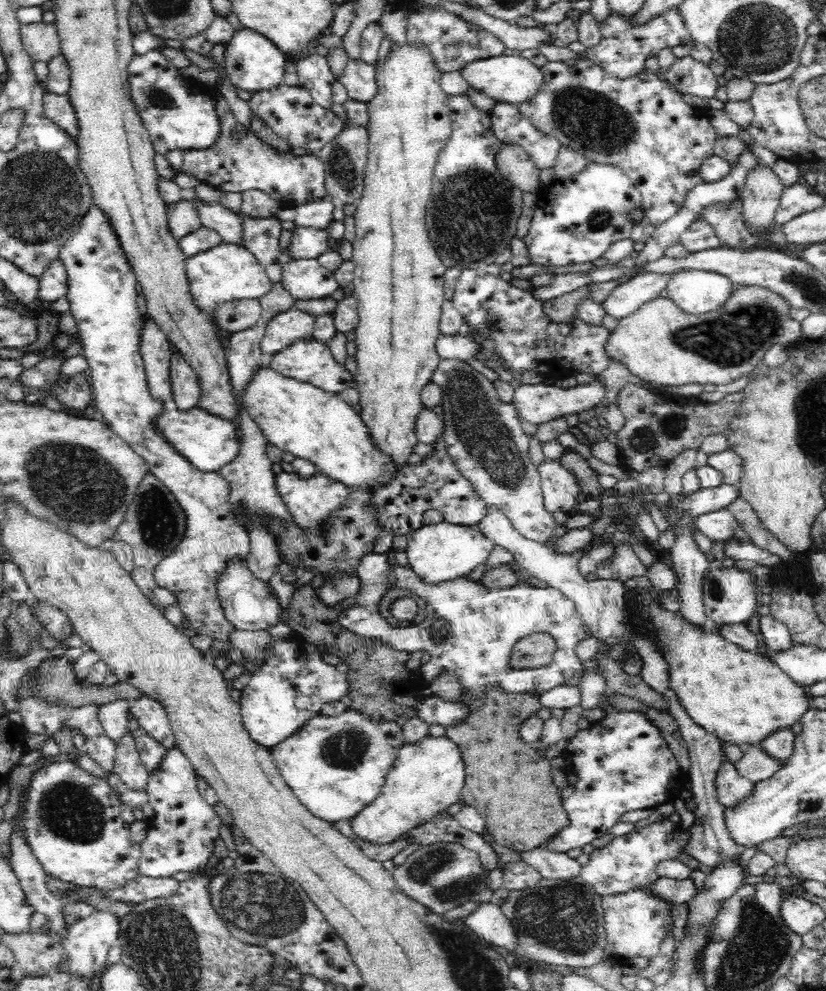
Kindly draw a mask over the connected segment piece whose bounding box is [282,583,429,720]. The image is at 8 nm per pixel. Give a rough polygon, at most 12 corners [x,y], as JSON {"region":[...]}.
{"region":[[306,583],[282,623],[348,665],[349,708],[396,720],[392,696],[429,687],[409,652],[339,624],[355,597],[326,607]]}

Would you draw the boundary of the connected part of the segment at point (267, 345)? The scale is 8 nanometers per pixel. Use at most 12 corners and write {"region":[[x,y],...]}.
{"region":[[294,308],[266,326],[261,350],[272,356],[311,339],[315,317]]}

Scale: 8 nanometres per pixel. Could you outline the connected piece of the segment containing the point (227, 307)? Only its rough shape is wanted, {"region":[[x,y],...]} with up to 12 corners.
{"region":[[258,299],[230,300],[213,311],[215,322],[234,333],[254,326]]}

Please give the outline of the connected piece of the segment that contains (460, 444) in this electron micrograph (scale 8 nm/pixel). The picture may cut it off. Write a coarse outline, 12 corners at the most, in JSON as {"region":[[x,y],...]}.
{"region":[[441,359],[442,439],[487,507],[543,545],[544,506],[517,408]]}

